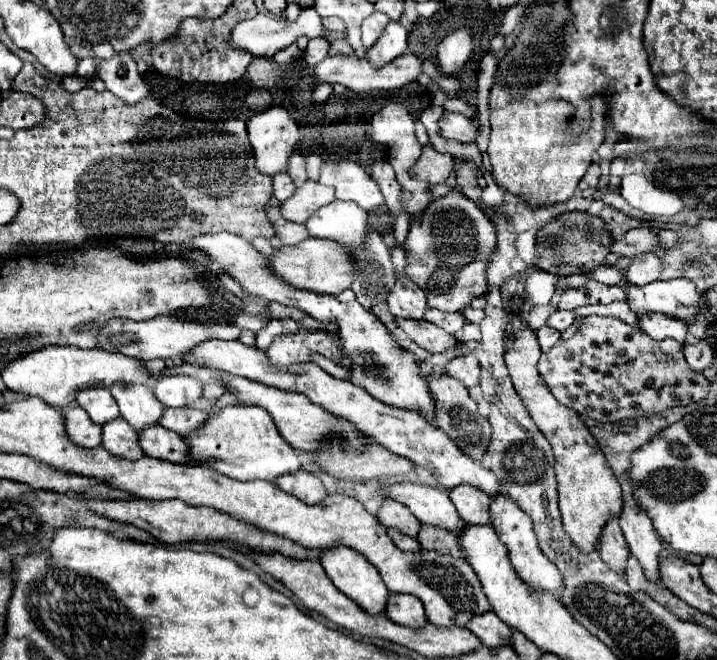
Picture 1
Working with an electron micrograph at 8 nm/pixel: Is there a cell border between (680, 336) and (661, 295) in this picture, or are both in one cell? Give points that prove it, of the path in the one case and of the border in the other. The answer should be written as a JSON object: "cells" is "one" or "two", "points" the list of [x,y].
{"cells":"two","points":[[637,314],[652,314],[653,312],[661,312],[661,314],[671,315],[673,318],[683,319],[685,322],[688,322]]}

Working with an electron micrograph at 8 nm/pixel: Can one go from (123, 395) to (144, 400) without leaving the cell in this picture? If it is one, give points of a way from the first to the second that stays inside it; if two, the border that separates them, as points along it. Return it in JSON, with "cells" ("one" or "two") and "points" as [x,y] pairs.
{"cells":"one","points":[[134,397]]}

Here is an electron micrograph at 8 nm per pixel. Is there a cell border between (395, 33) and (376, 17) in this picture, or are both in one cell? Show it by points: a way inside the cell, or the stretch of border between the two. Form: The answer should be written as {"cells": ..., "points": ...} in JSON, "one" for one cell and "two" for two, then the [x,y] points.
{"cells":"two","points":[[366,50],[374,46],[374,43],[376,43],[376,41],[380,38],[380,35],[382,35],[384,29],[388,26],[388,23],[391,20]]}

